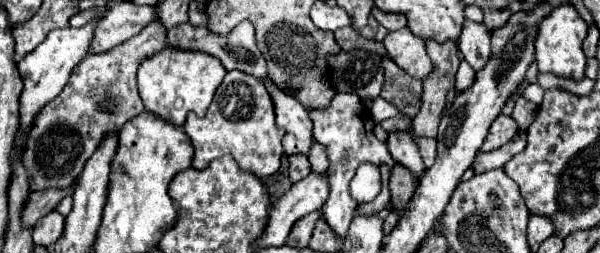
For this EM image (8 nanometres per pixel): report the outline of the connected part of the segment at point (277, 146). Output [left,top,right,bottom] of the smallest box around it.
[183,70,285,178]

